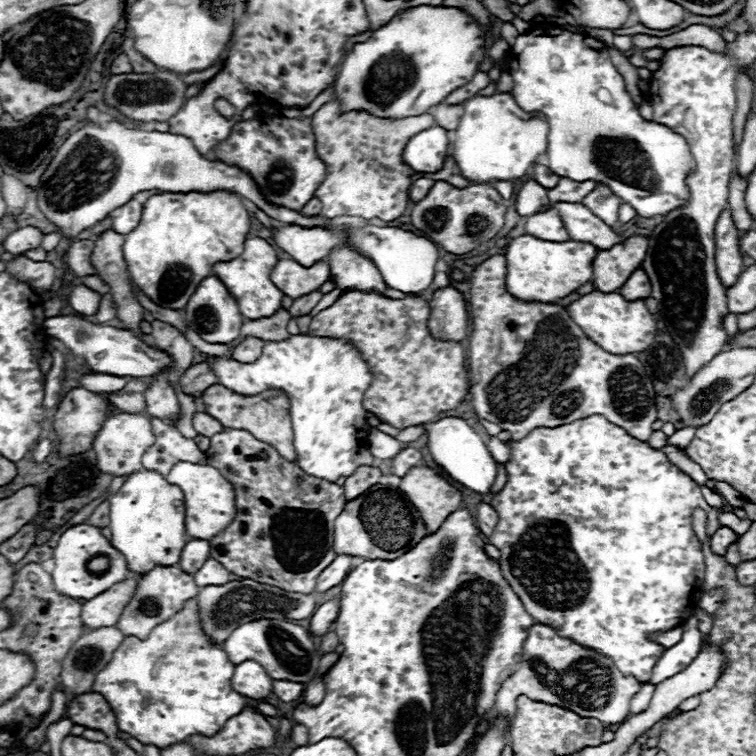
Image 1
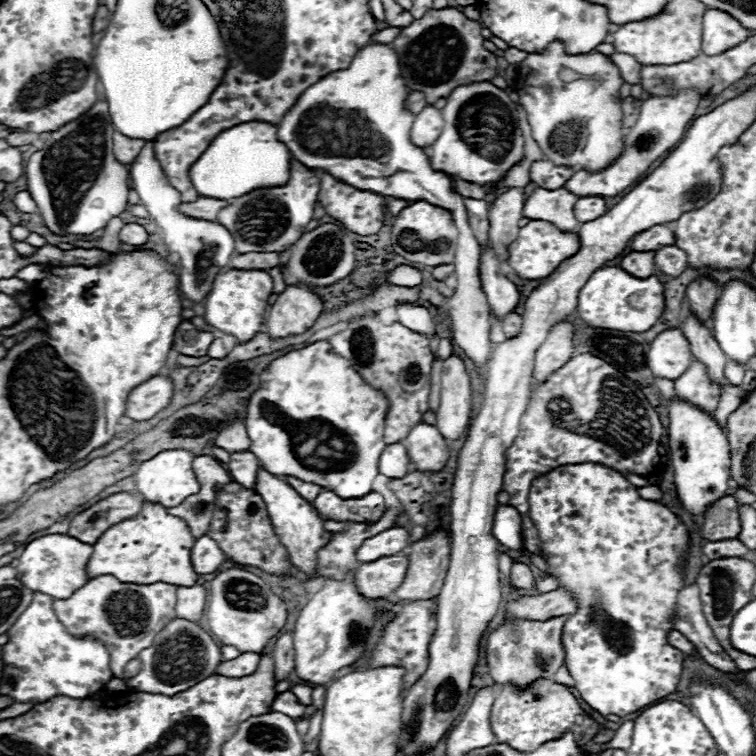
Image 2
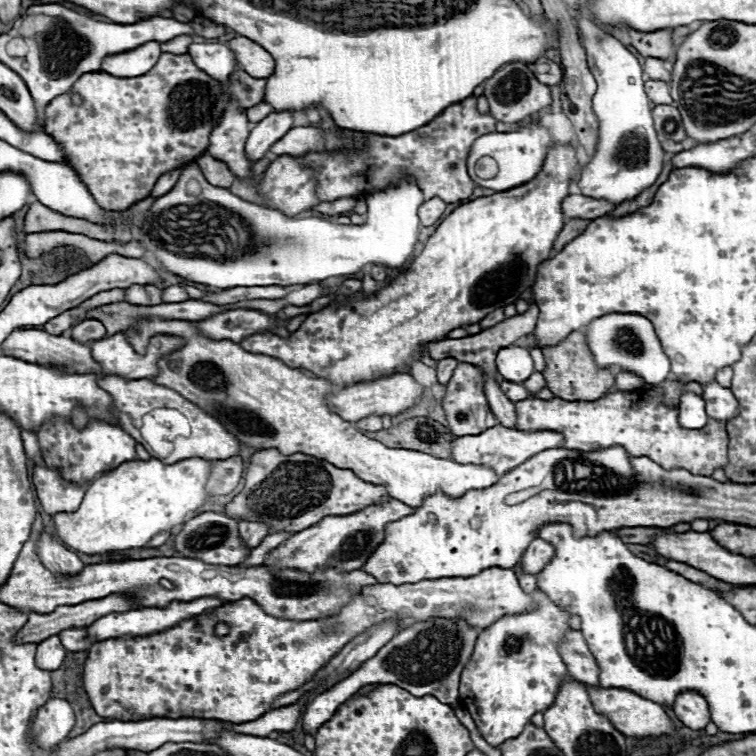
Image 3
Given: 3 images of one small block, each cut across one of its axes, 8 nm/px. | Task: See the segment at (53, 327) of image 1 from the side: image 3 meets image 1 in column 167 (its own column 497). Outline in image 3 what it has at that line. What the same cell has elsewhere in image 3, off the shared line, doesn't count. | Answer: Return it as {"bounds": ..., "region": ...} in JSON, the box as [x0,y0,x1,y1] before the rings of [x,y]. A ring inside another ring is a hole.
{"bounds":[496,344,534,382],"region":[[[514,344],[502,348],[496,354],[496,366],[498,366],[498,374],[508,382],[524,382],[534,372],[528,348]]]}

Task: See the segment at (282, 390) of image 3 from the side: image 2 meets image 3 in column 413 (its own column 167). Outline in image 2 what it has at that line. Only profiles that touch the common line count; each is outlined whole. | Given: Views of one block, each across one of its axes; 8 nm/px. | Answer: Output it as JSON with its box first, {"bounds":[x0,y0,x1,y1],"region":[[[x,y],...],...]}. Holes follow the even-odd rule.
{"bounds":[134,450,200,508],"region":[[[164,450],[160,454],[156,454],[154,458],[142,462],[140,468],[134,472],[134,482],[136,482],[138,492],[148,502],[158,502],[166,508],[178,506],[180,502],[184,502],[184,498],[188,498],[188,496],[196,494],[196,490],[200,490],[200,484],[192,470],[192,458],[194,458],[194,454],[188,450]]]}

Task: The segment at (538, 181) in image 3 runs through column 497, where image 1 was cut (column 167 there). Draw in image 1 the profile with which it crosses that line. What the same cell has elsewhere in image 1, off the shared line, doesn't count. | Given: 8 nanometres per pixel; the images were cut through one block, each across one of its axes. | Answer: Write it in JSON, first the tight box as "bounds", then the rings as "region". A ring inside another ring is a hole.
{"bounds":[122,190,250,310],"region":[[[216,190],[212,194],[156,194],[150,196],[142,210],[140,224],[126,234],[122,254],[128,264],[128,272],[132,282],[158,306],[170,310],[182,310],[188,298],[194,294],[196,286],[208,276],[212,264],[226,262],[228,258],[236,258],[244,248],[246,234],[250,230],[250,216],[236,194],[228,194],[224,190]]]}

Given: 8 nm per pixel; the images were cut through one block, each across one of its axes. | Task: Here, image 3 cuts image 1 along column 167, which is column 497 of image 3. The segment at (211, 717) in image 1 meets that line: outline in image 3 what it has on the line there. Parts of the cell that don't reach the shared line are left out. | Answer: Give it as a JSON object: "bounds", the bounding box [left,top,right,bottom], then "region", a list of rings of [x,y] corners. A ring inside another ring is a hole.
{"bounds":[460,590,570,746],"region":[[[534,590],[532,598],[538,602],[534,614],[500,618],[478,634],[472,658],[462,672],[460,706],[472,714],[490,746],[516,738],[536,712],[544,712],[554,702],[558,682],[568,674],[556,644],[570,628],[570,614],[554,606],[540,590]]]}

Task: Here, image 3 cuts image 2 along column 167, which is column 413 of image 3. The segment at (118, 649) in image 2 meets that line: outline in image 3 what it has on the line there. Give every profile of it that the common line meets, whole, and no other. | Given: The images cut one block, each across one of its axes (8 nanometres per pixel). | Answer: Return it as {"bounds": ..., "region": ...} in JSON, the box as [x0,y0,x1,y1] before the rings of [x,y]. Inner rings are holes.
{"bounds":[84,566,536,722],"region":[[[490,566],[490,568],[484,568],[480,574],[476,576],[470,576],[470,578],[438,578],[438,580],[422,580],[422,582],[416,582],[416,584],[402,584],[402,586],[394,586],[394,584],[374,584],[374,586],[364,586],[360,594],[352,596],[352,600],[348,604],[344,604],[340,608],[340,612],[336,616],[328,616],[328,618],[320,618],[320,620],[302,620],[302,622],[296,622],[296,620],[280,620],[280,618],[274,618],[270,614],[266,614],[252,598],[242,598],[242,600],[236,600],[236,602],[228,602],[220,608],[214,608],[212,612],[208,614],[198,614],[194,618],[186,618],[178,624],[174,624],[172,628],[166,628],[162,632],[154,632],[154,634],[146,634],[146,636],[124,636],[124,638],[108,638],[108,640],[102,640],[102,642],[96,642],[90,646],[90,652],[88,652],[88,660],[84,664],[84,688],[90,696],[90,702],[94,706],[94,710],[104,716],[104,718],[112,718],[112,720],[120,720],[120,722],[138,722],[142,718],[218,718],[222,722],[250,722],[250,720],[256,720],[258,716],[266,714],[274,700],[286,692],[292,692],[300,686],[304,686],[306,682],[310,682],[314,678],[314,674],[326,666],[330,662],[330,658],[334,658],[352,638],[356,638],[358,634],[366,632],[370,626],[376,626],[380,622],[386,622],[386,620],[396,620],[398,622],[398,630],[402,628],[408,628],[416,622],[428,622],[432,618],[446,618],[446,620],[466,620],[468,626],[472,628],[488,628],[490,624],[494,624],[498,618],[502,616],[510,616],[510,614],[524,614],[524,612],[534,612],[536,606],[534,606],[534,600],[524,594],[524,590],[518,586],[518,578],[514,574],[514,570],[504,570],[504,568],[498,568],[498,566]],[[218,622],[224,622],[228,624],[230,632],[222,638],[214,636],[214,628]]]}

